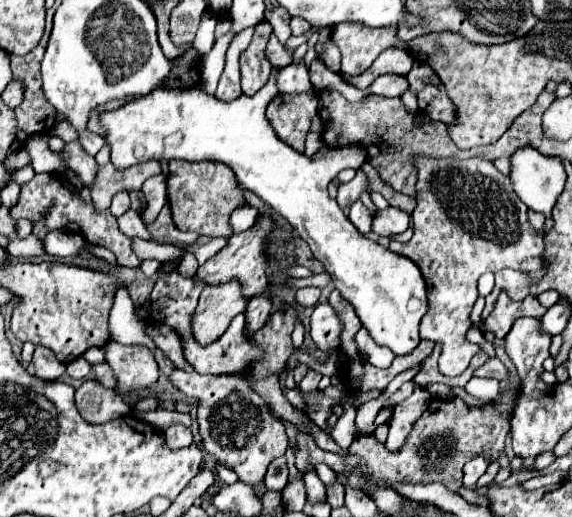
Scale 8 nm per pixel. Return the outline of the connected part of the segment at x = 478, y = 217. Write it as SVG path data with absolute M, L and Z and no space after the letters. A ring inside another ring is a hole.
M424 157L424 159L418 159L416 165L418 165L418 183L416 183L418 205L412 211L414 235L408 243L398 243L398 241L390 243L390 251L418 263L428 287L428 313L420 323L420 337L442 345L442 355L438 359L440 373L448 377L456 377L468 367L470 359L480 351L480 345L472 345L464 339L466 331L472 326L470 315L472 305L478 297L478 287L476 287L478 277L486 271L510 267L510 269L526 271L532 280L540 280L545 271L544 243L542 243L544 235L534 227L530 227L528 209L514 193L510 177L502 175L490 161Z

